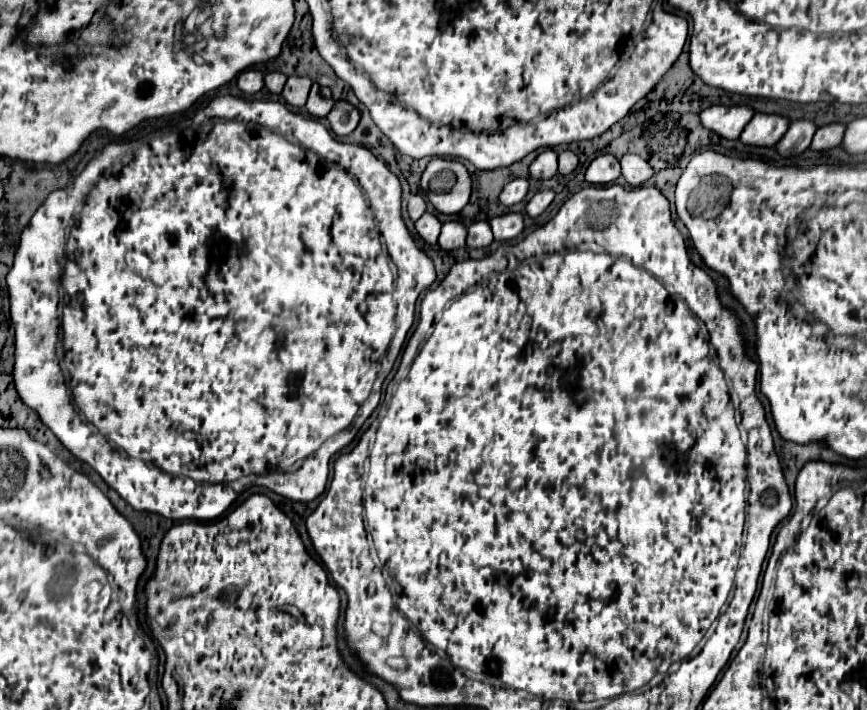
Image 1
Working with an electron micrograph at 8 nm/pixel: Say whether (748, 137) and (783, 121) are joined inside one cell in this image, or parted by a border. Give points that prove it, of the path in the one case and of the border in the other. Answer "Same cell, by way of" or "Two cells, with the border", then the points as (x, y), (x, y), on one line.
Same cell, by way of (771, 119)

